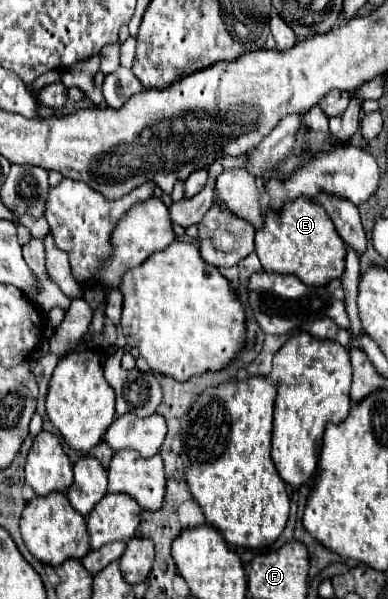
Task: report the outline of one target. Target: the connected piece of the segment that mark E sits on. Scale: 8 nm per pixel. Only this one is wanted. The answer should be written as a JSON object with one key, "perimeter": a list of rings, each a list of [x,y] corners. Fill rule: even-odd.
{"perimeter":[[[298,198],[296,202],[292,202],[292,206],[284,206],[284,218],[272,218],[272,214],[266,212],[266,220],[268,220],[268,224],[264,224],[264,228],[256,232],[256,254],[260,258],[264,272],[294,274],[308,286],[326,286],[330,280],[336,280],[342,276],[346,246],[344,246],[342,238],[338,236],[326,210],[320,204],[308,202],[306,198]]]}

